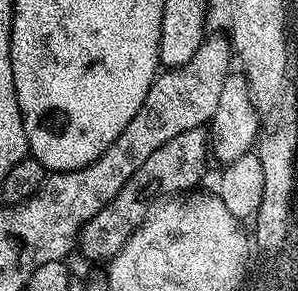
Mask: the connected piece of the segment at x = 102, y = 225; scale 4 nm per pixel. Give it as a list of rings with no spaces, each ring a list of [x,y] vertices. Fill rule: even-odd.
[[[205,127],[184,130],[184,134],[176,134],[172,142],[164,142],[160,150],[148,154],[144,158],[144,166],[124,182],[120,194],[95,214],[78,236],[77,251],[83,252],[90,260],[113,260],[119,250],[132,238],[132,234],[143,224],[152,211],[152,205],[163,198],[173,197],[175,194],[185,193],[193,189],[202,180],[206,172],[206,160],[210,156],[210,141]],[[151,203],[151,204],[150,204]]]

